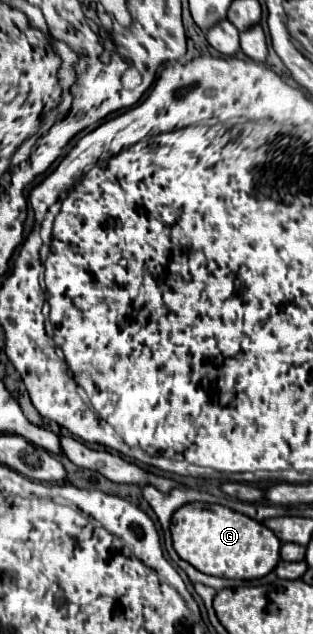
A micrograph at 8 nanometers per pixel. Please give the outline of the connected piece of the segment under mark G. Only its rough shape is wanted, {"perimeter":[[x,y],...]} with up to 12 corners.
{"perimeter":[[222,505],[174,513],[174,549],[206,575],[254,581],[278,537]]}

